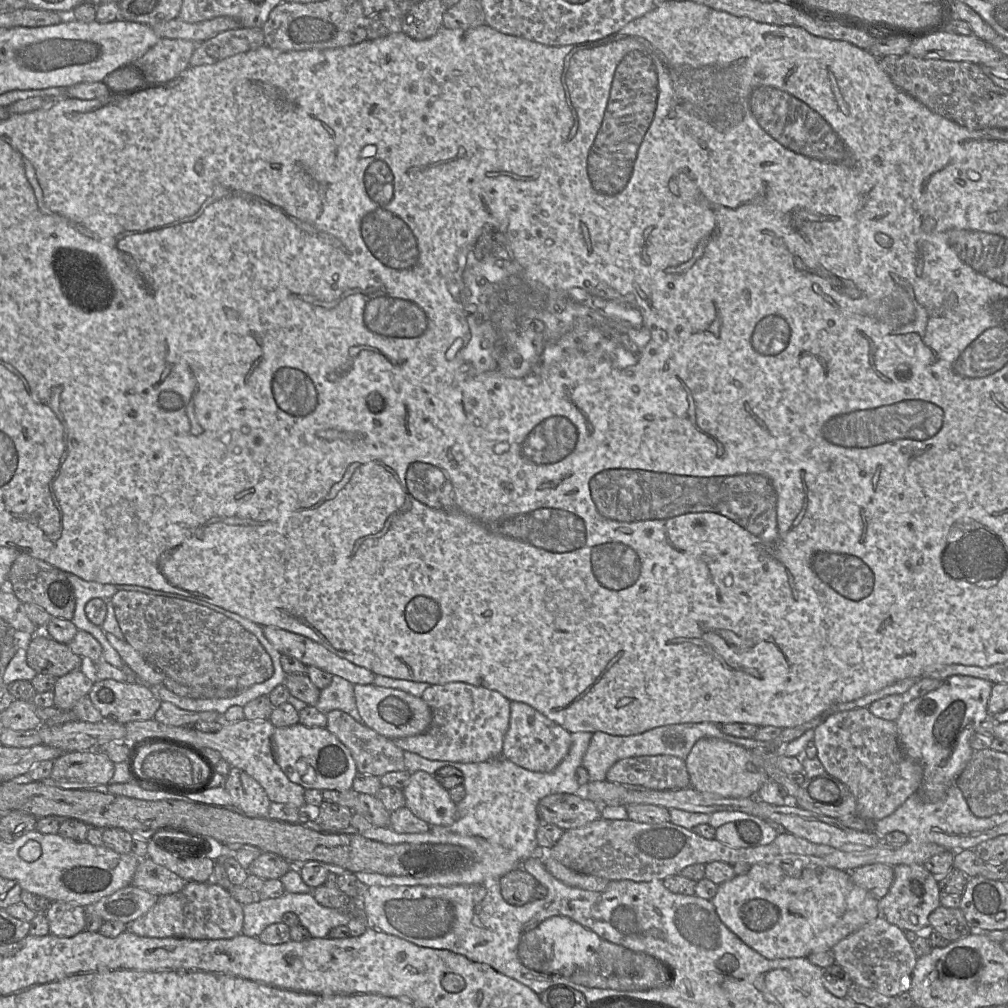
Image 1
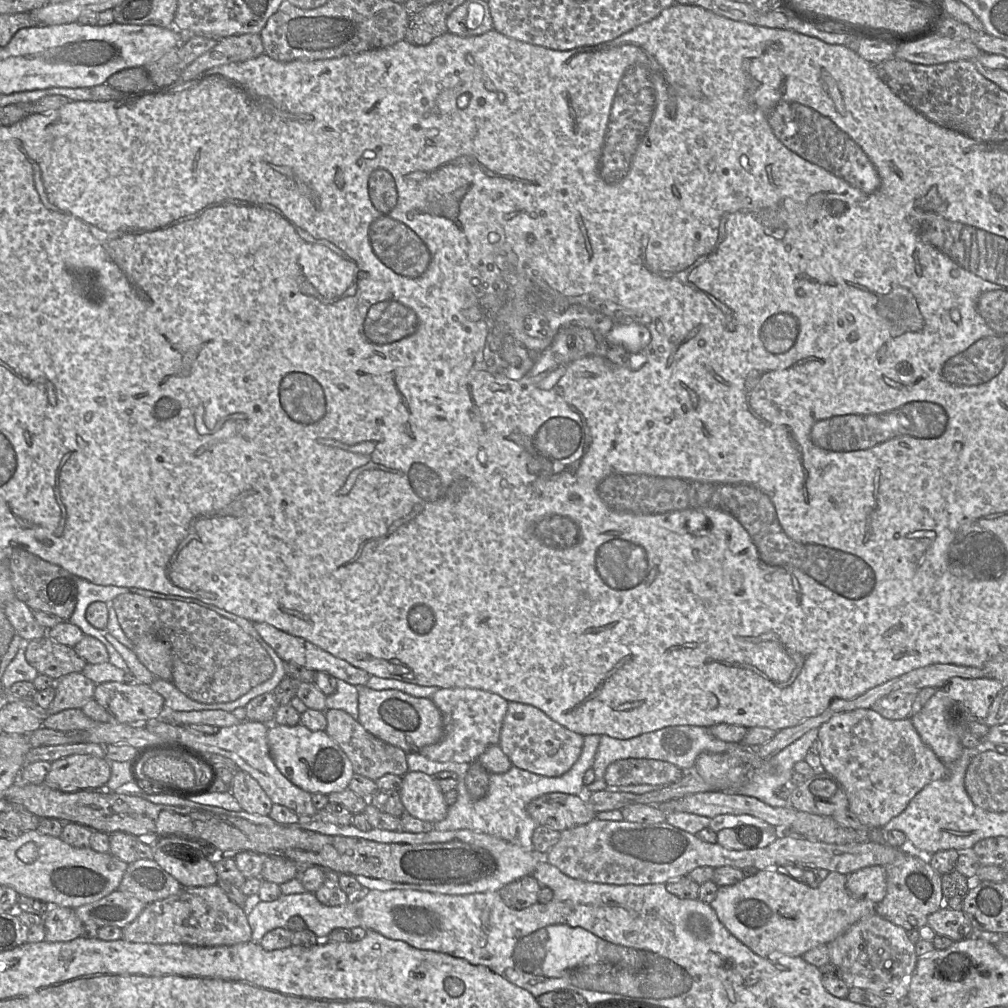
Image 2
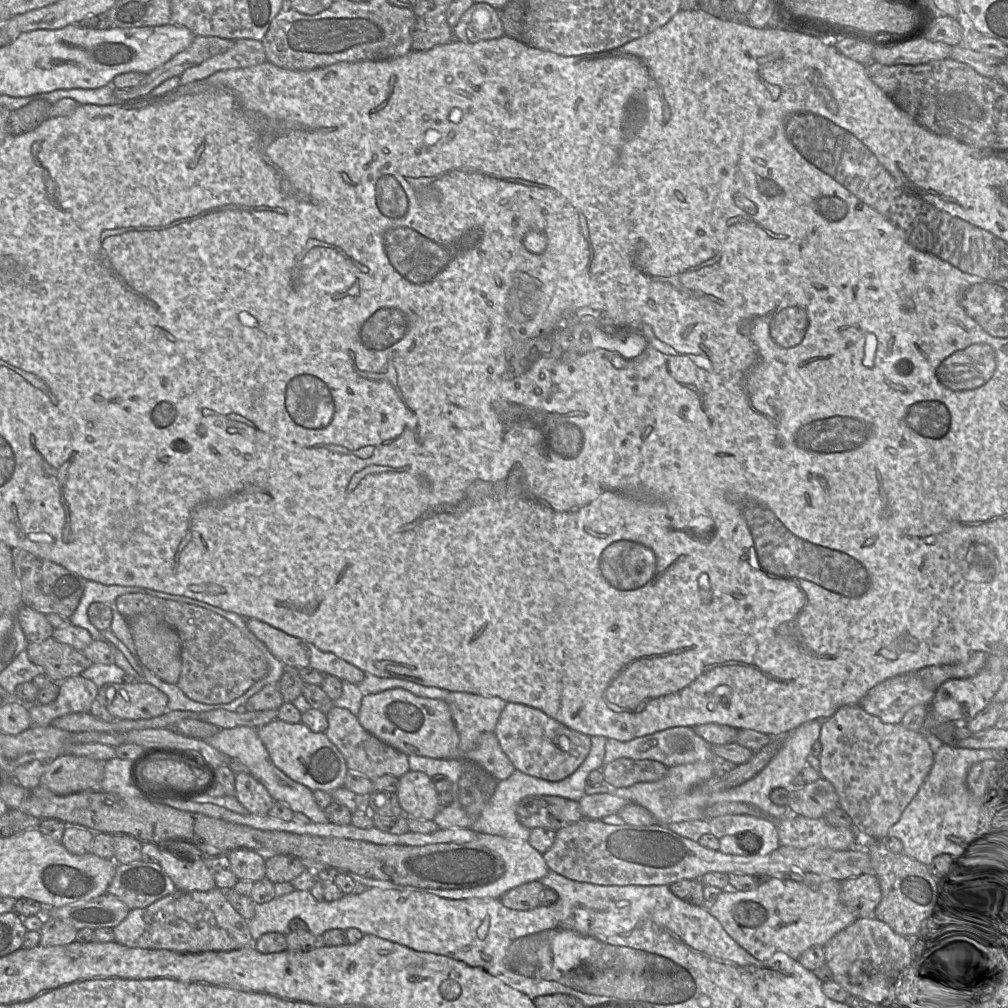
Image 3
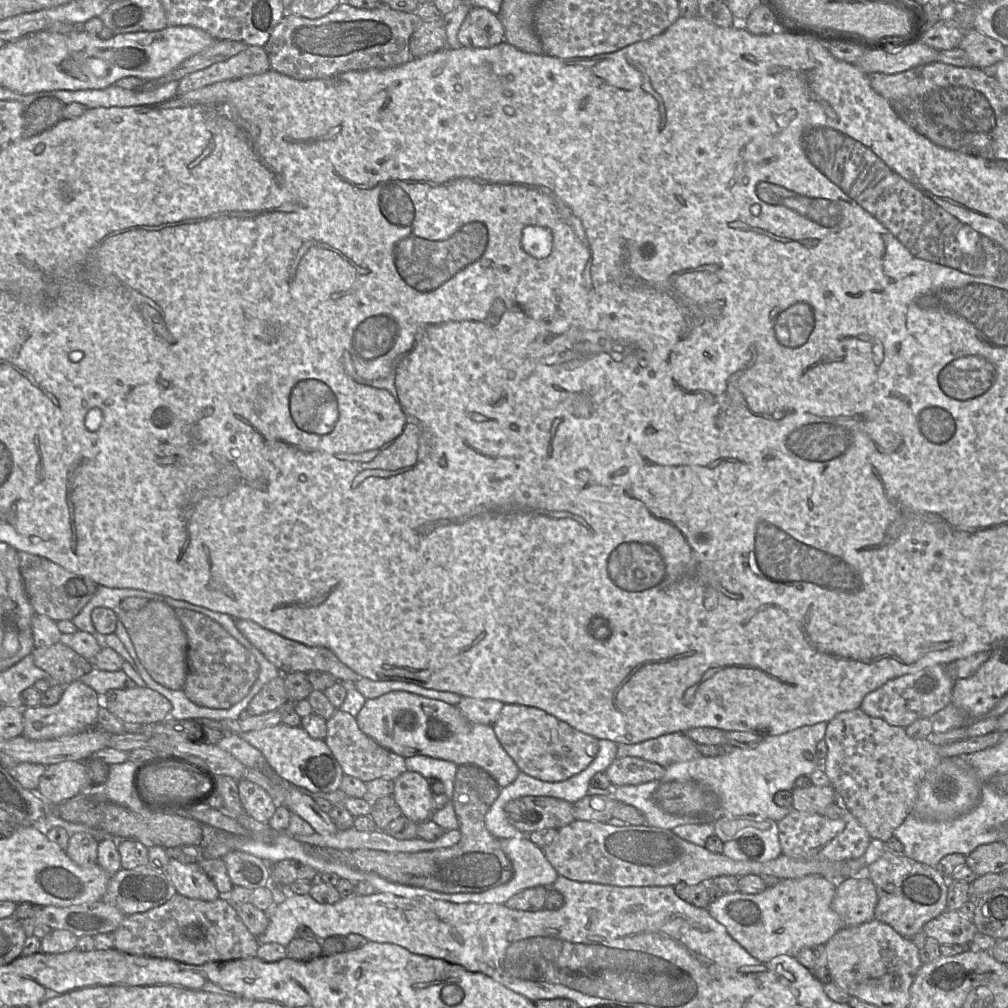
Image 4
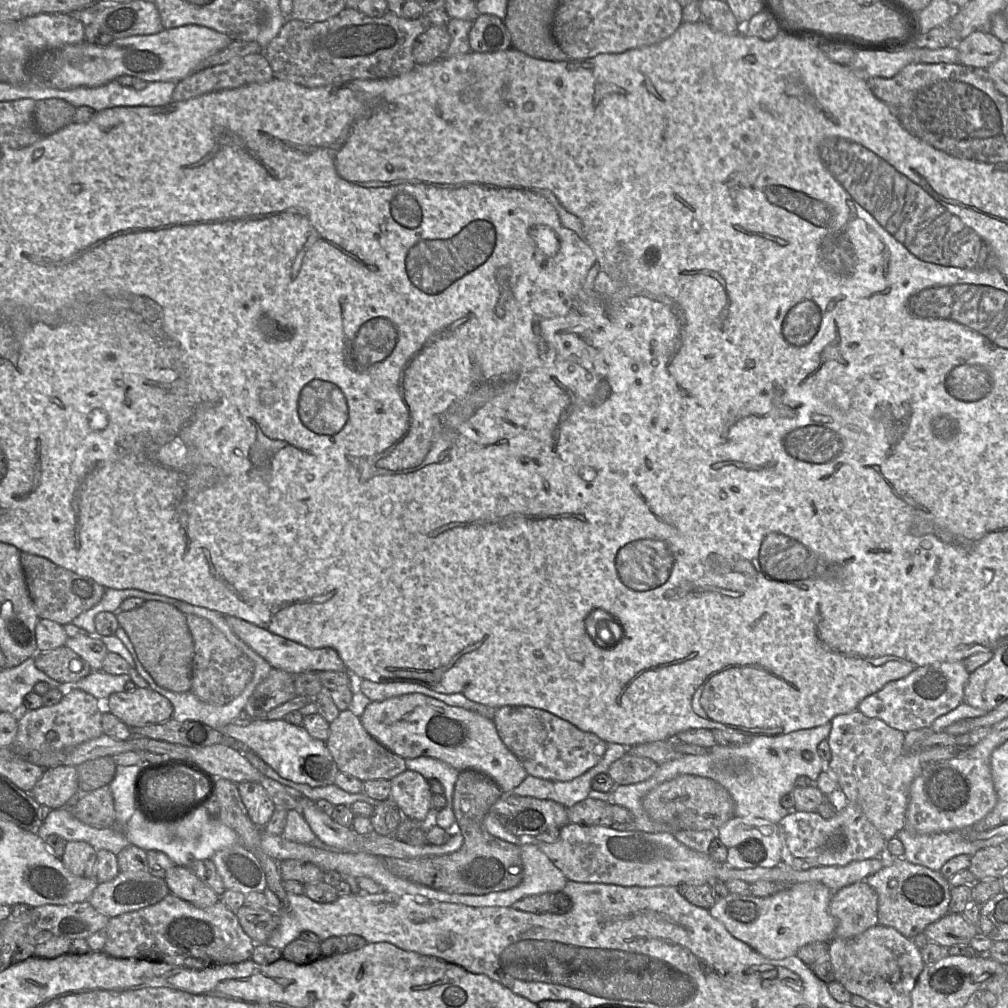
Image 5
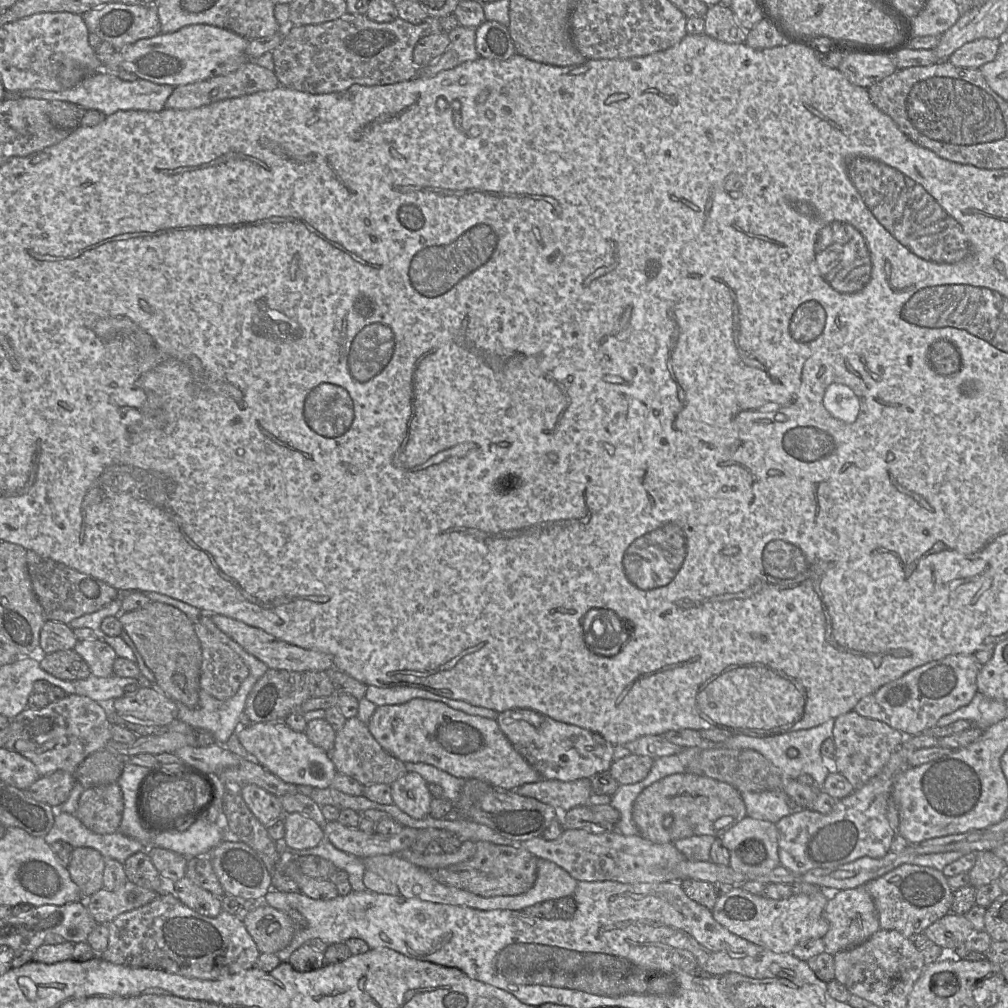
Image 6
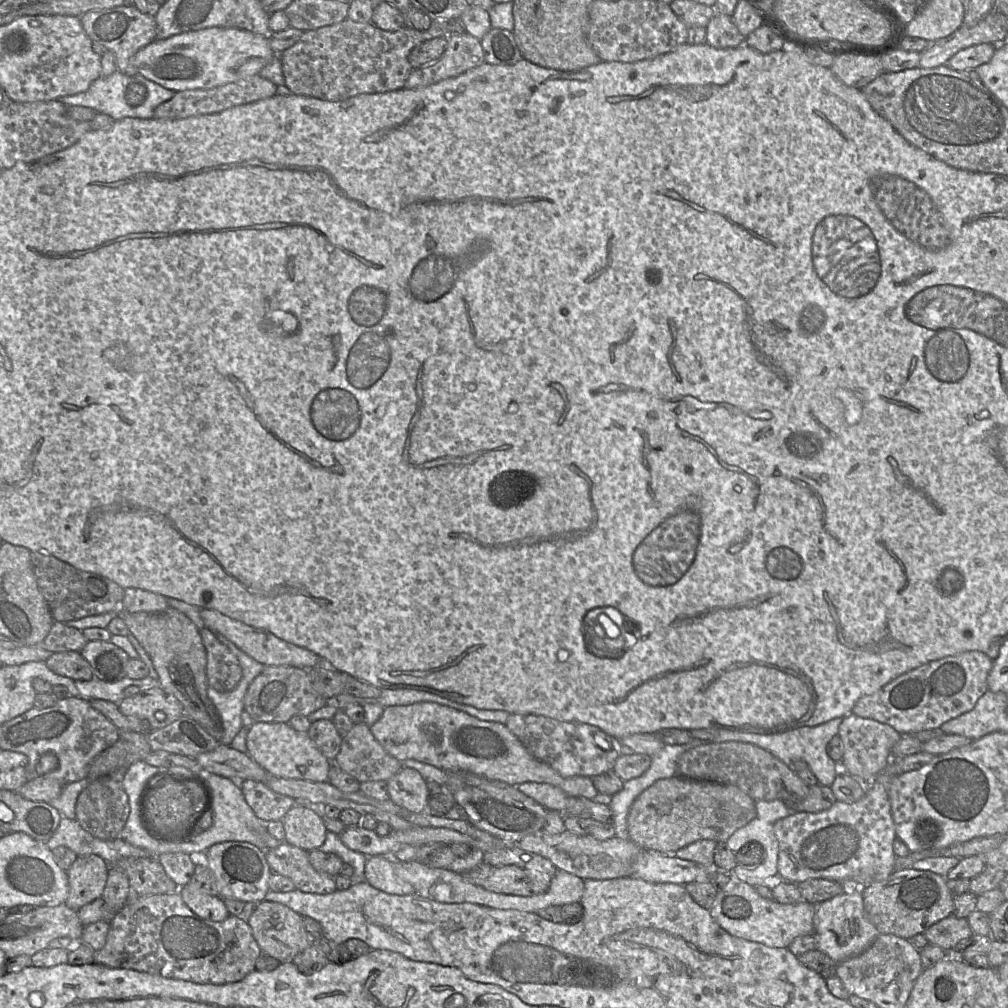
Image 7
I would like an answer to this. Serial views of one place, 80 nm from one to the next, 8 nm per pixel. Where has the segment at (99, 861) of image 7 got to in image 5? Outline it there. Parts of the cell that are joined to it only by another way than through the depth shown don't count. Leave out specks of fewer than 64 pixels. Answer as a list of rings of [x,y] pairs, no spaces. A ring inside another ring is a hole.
[[[69,841],[61,860],[76,876],[96,877],[97,850],[86,842]]]

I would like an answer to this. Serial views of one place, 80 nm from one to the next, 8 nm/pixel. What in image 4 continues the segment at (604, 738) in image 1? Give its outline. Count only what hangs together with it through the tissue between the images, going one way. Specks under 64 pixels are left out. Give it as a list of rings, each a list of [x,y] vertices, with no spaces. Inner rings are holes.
[[[682,732],[664,734],[637,744],[618,743],[617,758],[639,757],[663,767],[699,758],[697,743]]]

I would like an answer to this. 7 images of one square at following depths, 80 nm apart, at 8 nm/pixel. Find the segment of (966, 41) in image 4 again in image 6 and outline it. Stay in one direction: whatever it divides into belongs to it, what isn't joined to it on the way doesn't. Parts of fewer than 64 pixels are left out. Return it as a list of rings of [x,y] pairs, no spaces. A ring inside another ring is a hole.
[[[980,38],[954,51],[948,61],[956,67],[979,69],[994,60],[1000,44],[1000,39],[997,38]]]

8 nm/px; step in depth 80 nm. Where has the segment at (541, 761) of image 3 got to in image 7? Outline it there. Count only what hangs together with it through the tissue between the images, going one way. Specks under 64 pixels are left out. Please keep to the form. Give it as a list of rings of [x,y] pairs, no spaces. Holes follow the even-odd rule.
[[[510,714],[505,725],[533,757],[548,764],[564,778],[600,775],[612,770],[621,755],[620,740],[590,724],[559,721],[543,715]]]

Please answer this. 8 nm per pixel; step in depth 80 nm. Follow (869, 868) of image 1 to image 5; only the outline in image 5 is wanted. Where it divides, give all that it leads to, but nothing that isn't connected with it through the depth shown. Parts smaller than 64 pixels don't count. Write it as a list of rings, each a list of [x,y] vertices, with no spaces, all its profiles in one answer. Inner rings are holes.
[[[865,880],[858,881],[833,892],[829,911],[836,920],[833,938],[850,939],[878,924],[878,895]]]

